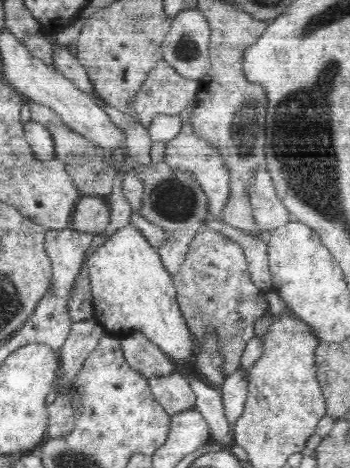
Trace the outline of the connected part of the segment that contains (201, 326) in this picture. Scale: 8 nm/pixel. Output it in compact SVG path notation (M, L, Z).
M204 226L192 239L179 271L173 274L177 302L190 333L201 347L204 333L216 333L224 357L226 376L236 372L247 342L254 338L256 319L268 314L265 293L250 279L244 251L238 243L216 230Z

